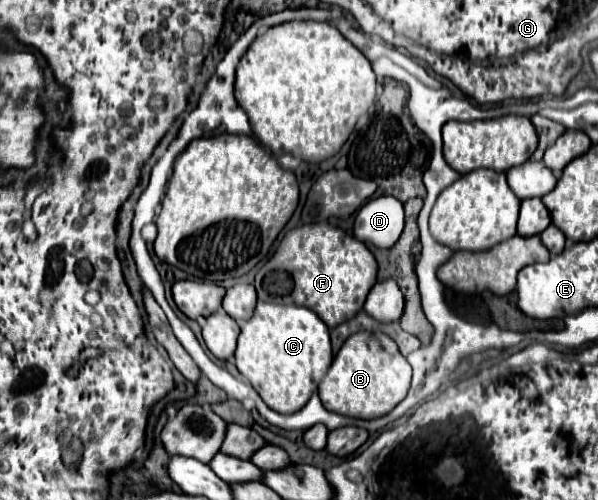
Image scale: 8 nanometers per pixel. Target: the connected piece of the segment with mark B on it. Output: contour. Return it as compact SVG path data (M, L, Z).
M357 332L345 340L327 376L319 384L319 398L331 412L351 418L381 418L401 402L411 384L411 366L397 344L381 332Z

